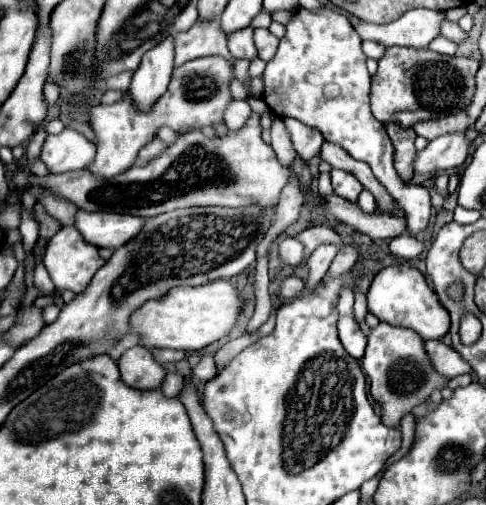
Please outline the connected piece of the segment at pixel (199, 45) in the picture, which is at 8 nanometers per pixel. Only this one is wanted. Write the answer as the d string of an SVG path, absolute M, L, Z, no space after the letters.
M219 16L211 20L197 20L187 32L175 34L175 66L185 64L201 56L221 54L234 63L234 58L227 52L227 36L219 28Z

